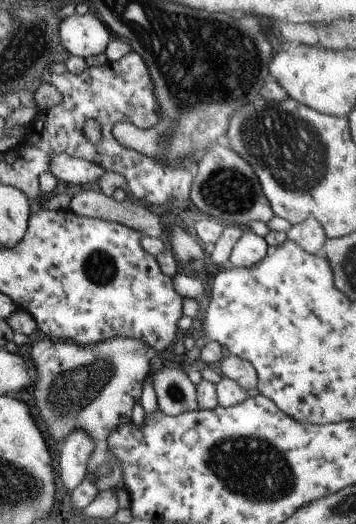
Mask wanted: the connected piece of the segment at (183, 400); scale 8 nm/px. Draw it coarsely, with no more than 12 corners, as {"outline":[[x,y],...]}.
{"outline":[[178,366],[150,377],[157,408],[170,416],[197,408],[195,386]]}

